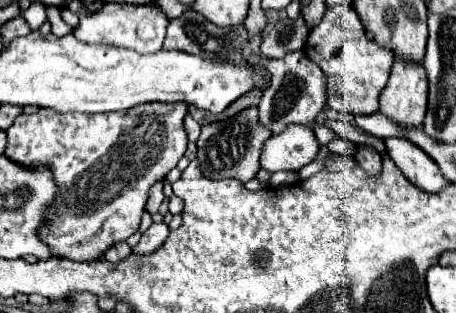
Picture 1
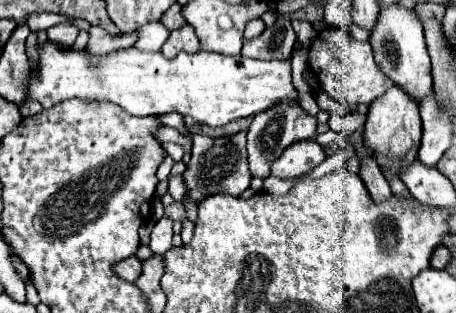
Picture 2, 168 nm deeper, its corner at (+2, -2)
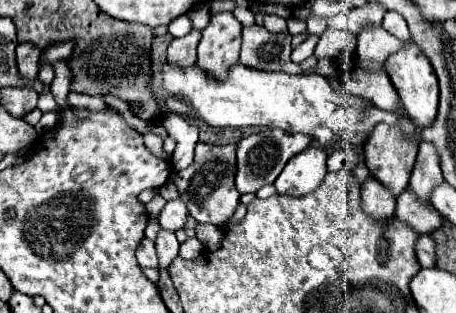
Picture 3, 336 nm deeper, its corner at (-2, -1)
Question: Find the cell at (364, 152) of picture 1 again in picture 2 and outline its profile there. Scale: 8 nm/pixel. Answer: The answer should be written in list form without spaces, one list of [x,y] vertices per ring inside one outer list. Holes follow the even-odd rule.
[[[372,156],[360,160],[360,172],[358,172],[358,174],[360,174],[360,178],[364,180],[364,184],[366,184],[370,196],[372,196],[374,200],[384,202],[384,200],[388,200],[388,196],[392,196],[390,186],[388,186],[388,182],[386,182],[386,178],[384,178],[378,162],[376,162]]]

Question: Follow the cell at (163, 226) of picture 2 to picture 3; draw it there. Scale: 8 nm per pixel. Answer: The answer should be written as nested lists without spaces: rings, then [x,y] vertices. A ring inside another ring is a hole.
[[[178,197],[178,199],[172,199],[166,203],[166,207],[160,211],[158,215],[158,221],[160,221],[160,227],[164,229],[172,229],[172,231],[178,231],[184,227],[188,219],[188,207],[186,203]]]

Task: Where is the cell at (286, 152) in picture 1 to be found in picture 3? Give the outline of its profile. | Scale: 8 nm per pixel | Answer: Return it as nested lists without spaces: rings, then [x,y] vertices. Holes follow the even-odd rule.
[[[308,147],[296,159],[288,161],[288,167],[280,173],[274,187],[280,195],[302,197],[312,193],[324,179],[326,171],[326,151],[318,147]]]

